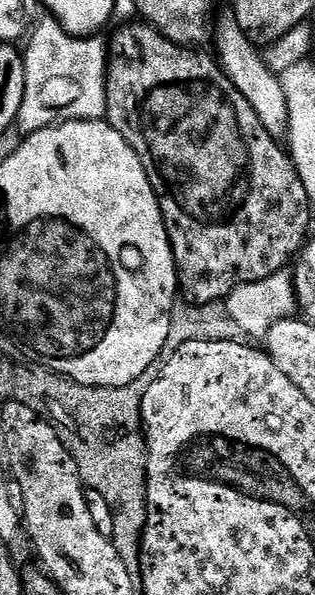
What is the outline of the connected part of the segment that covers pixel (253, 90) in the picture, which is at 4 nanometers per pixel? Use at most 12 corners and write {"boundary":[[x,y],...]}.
{"boundary":[[238,18],[214,24],[213,44],[234,90],[267,115],[276,137],[288,119],[280,78],[255,59]]}

